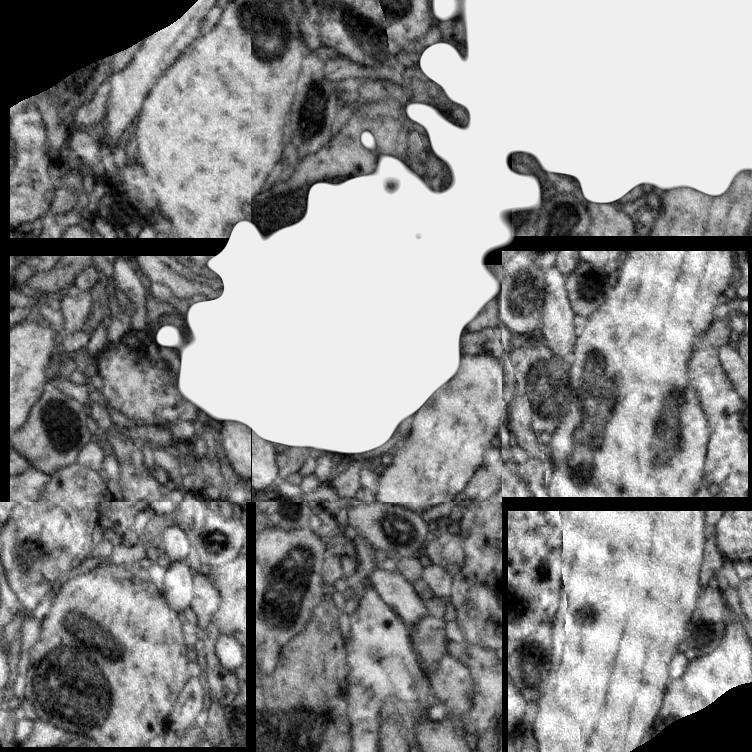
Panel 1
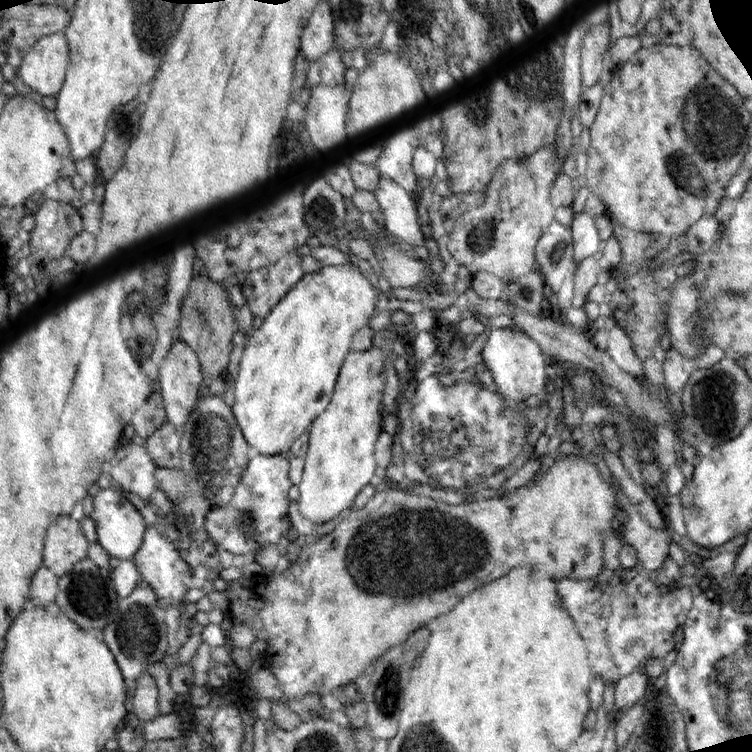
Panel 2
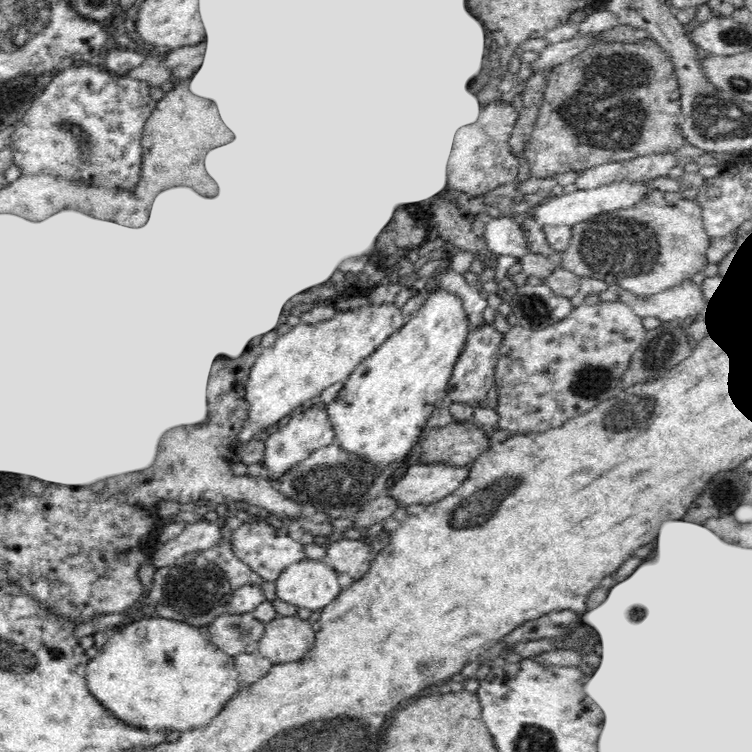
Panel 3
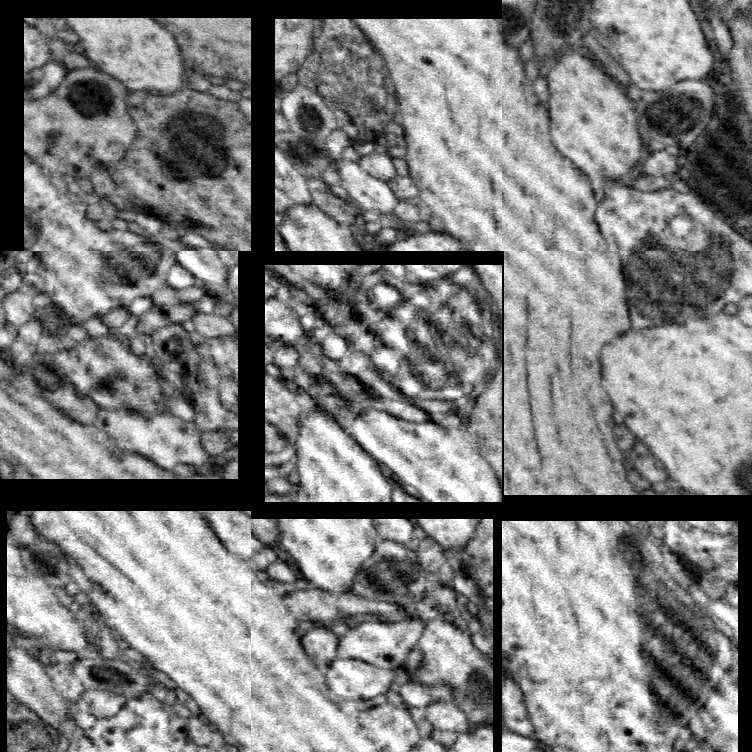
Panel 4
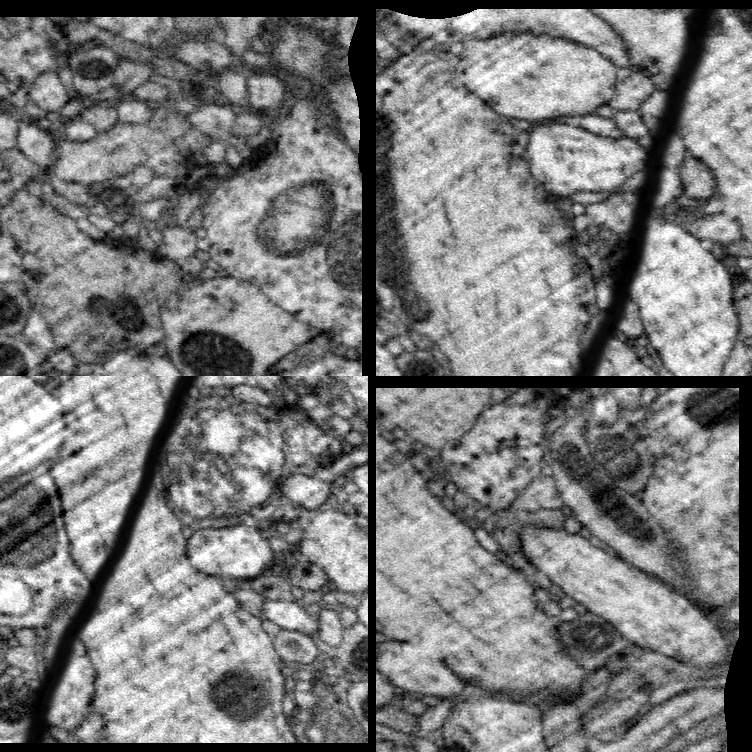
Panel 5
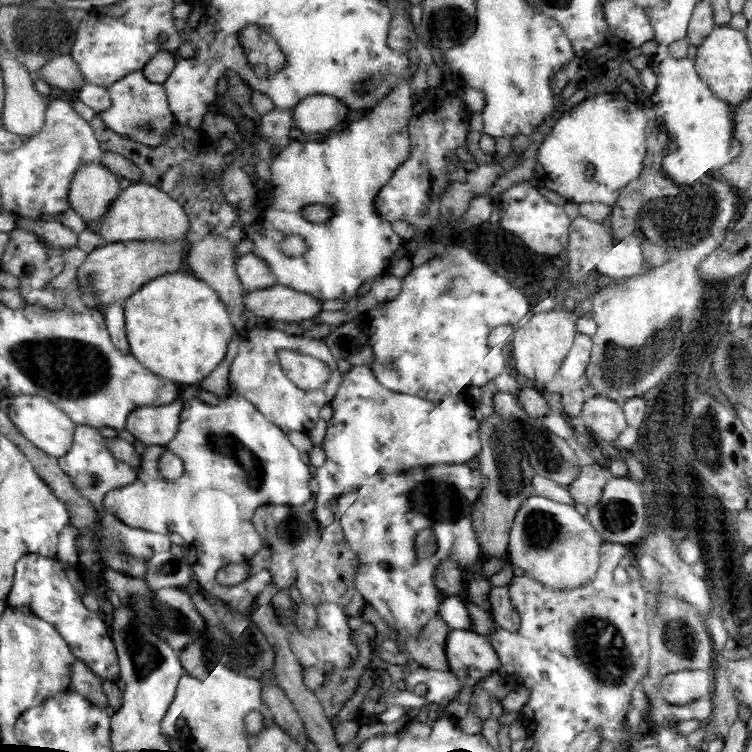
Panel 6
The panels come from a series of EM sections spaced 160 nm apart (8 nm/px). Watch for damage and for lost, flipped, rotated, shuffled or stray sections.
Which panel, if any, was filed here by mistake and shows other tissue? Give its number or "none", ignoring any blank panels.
6

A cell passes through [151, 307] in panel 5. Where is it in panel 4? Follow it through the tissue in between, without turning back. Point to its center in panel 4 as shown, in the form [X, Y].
[195, 160]

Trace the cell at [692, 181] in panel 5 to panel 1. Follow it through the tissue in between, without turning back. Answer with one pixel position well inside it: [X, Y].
[612, 231]

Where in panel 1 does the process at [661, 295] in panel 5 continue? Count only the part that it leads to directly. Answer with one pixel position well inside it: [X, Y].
[457, 416]

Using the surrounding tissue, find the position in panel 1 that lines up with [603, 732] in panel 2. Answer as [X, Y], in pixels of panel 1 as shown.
[121, 85]

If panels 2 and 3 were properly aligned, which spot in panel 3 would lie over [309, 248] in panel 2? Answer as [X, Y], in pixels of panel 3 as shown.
[499, 327]

